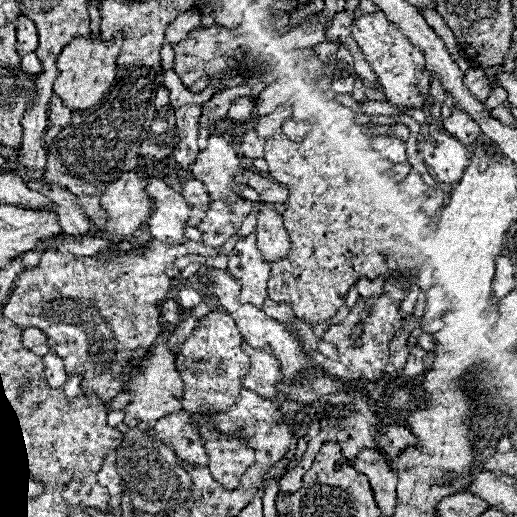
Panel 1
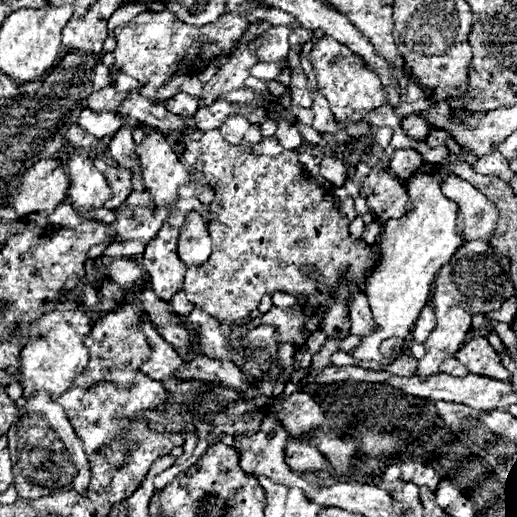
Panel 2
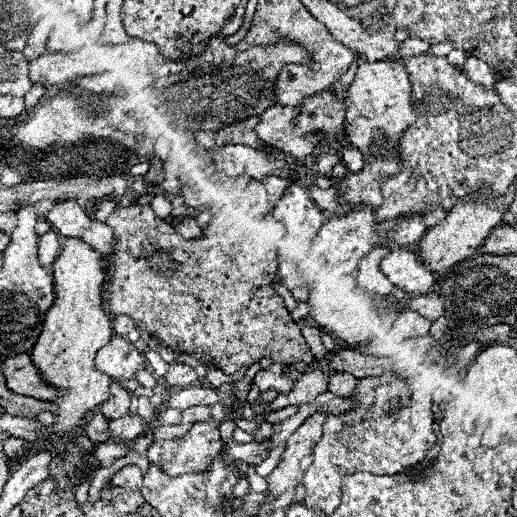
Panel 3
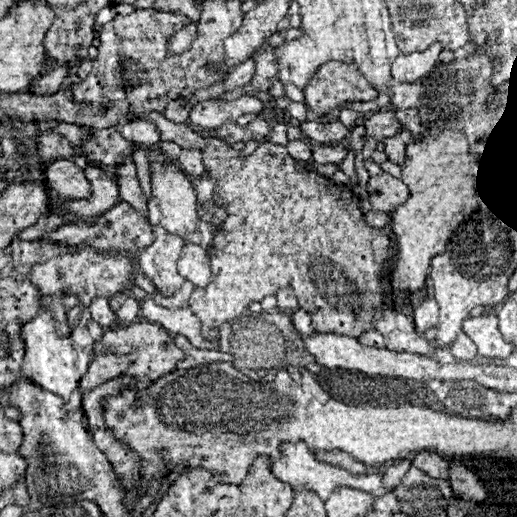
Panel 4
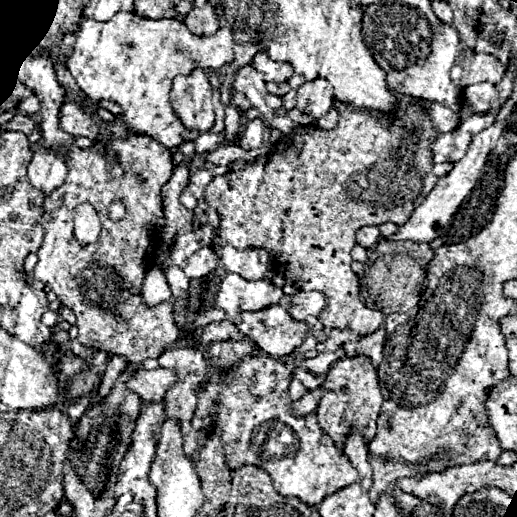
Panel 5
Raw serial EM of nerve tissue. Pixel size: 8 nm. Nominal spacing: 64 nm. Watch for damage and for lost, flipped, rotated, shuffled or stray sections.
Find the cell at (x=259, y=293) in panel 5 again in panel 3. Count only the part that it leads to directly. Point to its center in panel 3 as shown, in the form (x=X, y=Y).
(x=334, y=306)

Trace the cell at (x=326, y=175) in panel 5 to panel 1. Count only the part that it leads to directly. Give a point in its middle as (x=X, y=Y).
(x=344, y=224)

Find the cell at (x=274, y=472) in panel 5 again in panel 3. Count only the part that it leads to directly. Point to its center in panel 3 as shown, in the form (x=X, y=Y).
(x=379, y=110)

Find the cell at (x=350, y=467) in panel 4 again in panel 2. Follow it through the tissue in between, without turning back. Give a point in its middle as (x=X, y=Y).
(x=299, y=455)

